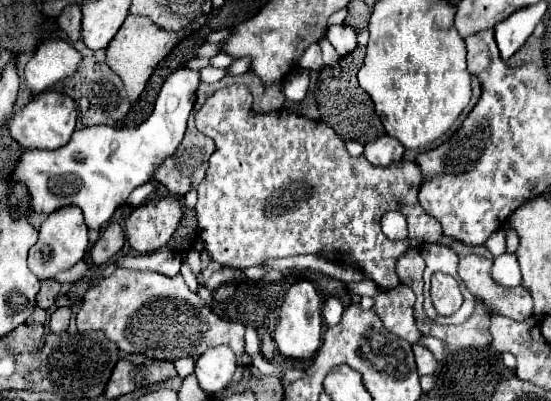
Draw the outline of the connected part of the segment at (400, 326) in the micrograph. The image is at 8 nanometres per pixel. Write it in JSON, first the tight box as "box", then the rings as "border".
{"box":[349,282,421,344],"border":[[[357,282],[349,284],[349,290],[357,292],[359,296],[371,296],[377,300],[375,312],[381,314],[381,320],[387,330],[397,334],[399,338],[415,344],[421,340],[421,332],[415,326],[413,318],[413,304],[415,304],[415,294],[409,286],[399,284],[397,288],[383,290],[375,282]]]}

